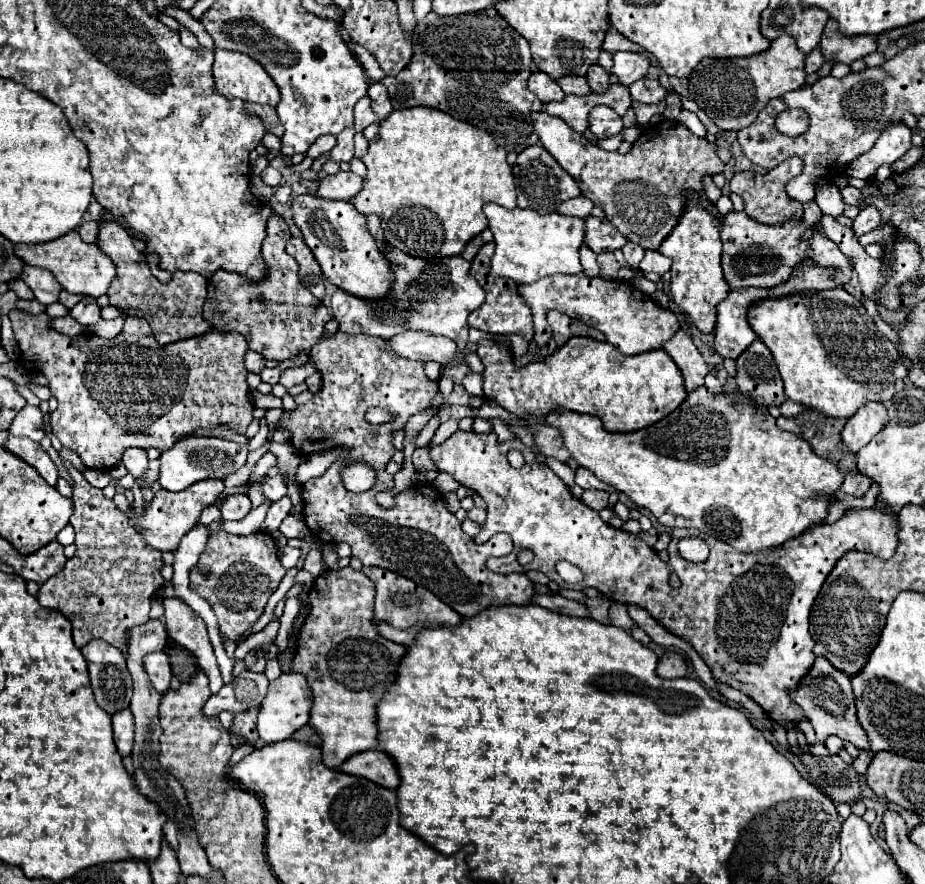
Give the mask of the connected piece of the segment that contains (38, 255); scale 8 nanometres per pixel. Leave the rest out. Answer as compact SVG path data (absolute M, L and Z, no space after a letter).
M78 231L66 233L64 237L58 237L56 241L48 241L46 245L16 245L16 251L18 251L18 257L22 257L28 265L48 269L56 277L56 281L62 285L62 289L70 293L100 297L108 291L112 279L116 277L116 265L108 261L110 257L104 255L98 245L84 243Z

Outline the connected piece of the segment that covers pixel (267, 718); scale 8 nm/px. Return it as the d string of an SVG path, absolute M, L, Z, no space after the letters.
M282 673L276 681L270 683L268 695L262 701L258 713L258 735L264 743L276 743L292 737L294 731L304 727L310 721L310 709L314 705L312 687L302 673Z

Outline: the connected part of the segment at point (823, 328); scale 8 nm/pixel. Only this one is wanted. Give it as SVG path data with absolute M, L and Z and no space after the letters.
M834 287L816 293L804 293L796 297L782 297L772 301L760 301L748 311L752 329L762 343L772 351L778 371L784 381L784 393L788 399L816 409L826 417L852 417L862 405L870 401L886 403L894 397L892 369L898 359L898 351L890 339L886 339L876 323L868 317L866 309L844 287Z

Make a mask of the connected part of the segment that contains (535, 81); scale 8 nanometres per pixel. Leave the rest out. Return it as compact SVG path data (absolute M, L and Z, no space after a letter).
M534 71L528 79L528 89L542 101L542 103L550 103L550 101L562 101L564 99L564 91L560 89L560 85L550 79L546 73L542 71Z

